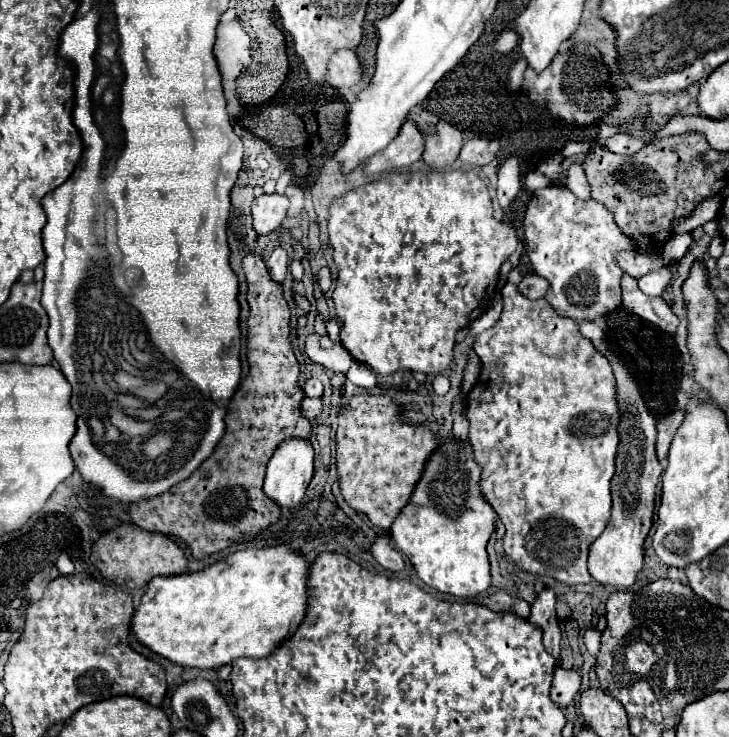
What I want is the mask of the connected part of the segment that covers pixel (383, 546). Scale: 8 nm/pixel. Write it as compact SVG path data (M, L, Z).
M380 538L374 546L372 546L372 554L374 558L390 572L402 572L404 570L404 558L402 554L388 544L386 538Z

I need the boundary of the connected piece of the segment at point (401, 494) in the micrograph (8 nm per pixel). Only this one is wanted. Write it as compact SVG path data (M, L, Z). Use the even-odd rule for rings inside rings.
M356 396L348 408L340 410L336 432L336 466L344 500L360 514L366 514L374 526L390 528L400 508L408 502L414 482L420 478L420 468L428 460L428 452L436 448L434 434L426 428L414 428L398 418L398 406L388 396Z

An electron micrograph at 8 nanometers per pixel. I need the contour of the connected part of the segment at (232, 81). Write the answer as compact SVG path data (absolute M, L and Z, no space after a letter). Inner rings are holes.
M238 18L218 24L214 56L222 70L226 98L236 100L236 80L252 64L252 38Z

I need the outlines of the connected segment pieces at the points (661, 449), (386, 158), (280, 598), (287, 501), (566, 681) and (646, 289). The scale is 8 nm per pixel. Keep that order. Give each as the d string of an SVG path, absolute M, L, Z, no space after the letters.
M676 408L674 414L670 414L670 416L666 416L666 418L662 418L662 420L658 422L658 442L656 442L656 452L658 452L658 460L660 460L662 464L666 464L668 446L670 446L674 434L678 432L678 426L682 424L682 420L684 420L684 416L682 416L682 412Z
M404 122L398 136L380 152L376 152L374 156L364 160L364 174L366 176L374 176L374 174L382 174L386 170L398 170L404 166L414 164L416 160L422 158L424 152L424 140L420 136L420 132L416 130L416 126L412 122Z
M276 546L238 550L200 572L154 578L134 610L130 630L154 654L188 668L218 670L236 658L266 658L304 620L306 570L308 562L304 556L292 552L288 546Z
M286 440L268 462L264 494L280 508L300 506L314 476L314 450L304 440Z
M556 668L552 688L550 688L552 702L556 702L560 708L566 708L574 700L576 692L580 690L580 682L582 682L582 678L576 670Z
M664 266L662 270L656 270L656 272L648 274L648 276L642 276L638 280L638 286L648 296L662 296L662 292L668 286L670 278L672 278L672 270L668 266Z

